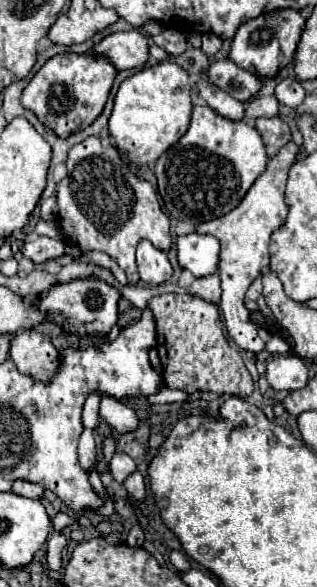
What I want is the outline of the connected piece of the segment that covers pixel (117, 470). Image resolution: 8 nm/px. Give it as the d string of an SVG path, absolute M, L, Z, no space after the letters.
M116 452L110 460L110 472L112 472L114 480L118 480L118 482L124 482L124 478L136 470L136 463L124 452Z

